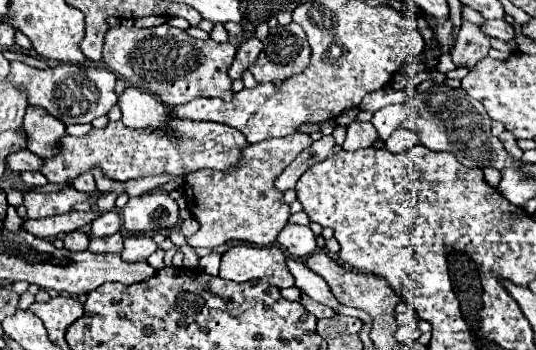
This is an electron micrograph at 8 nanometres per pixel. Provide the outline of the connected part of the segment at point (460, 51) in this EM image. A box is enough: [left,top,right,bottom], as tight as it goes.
[450,21,490,69]

